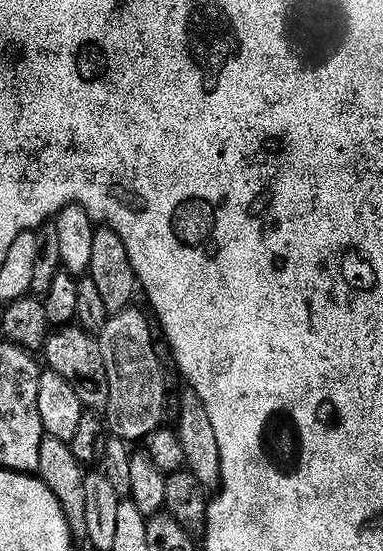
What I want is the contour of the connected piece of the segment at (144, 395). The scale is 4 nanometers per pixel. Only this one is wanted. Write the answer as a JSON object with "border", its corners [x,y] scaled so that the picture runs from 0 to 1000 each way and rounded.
{"border":[[[360,557],[295,570],[256,612],[272,659],[282,664],[282,739],[272,762],[285,784],[319,800],[379,802],[381,793],[426,777],[431,766],[423,762],[433,757],[433,684],[402,635],[405,599],[394,577],[384,575]]]}

